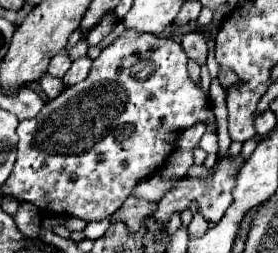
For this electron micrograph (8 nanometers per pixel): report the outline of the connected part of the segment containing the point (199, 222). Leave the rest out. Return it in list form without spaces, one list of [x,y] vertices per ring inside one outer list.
[[[198,212],[188,226],[189,237],[200,237],[209,229],[208,222]]]

